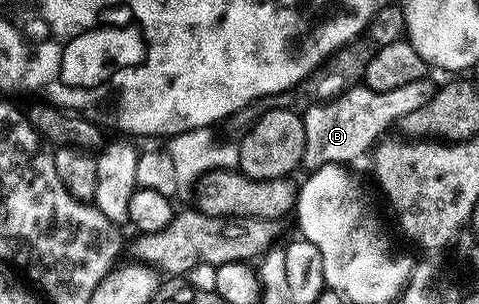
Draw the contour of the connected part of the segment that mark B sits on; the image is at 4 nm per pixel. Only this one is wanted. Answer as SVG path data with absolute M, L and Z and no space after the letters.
M423 79L416 83L404 83L393 91L372 91L365 87L347 89L339 97L329 101L307 104L302 113L304 123L304 155L302 165L307 170L319 169L322 165L346 165L357 157L371 152L378 144L382 133L390 124L399 122L411 111L420 111L434 97L435 82Z

